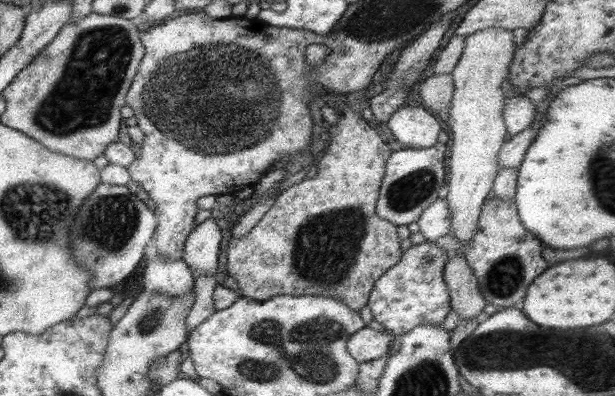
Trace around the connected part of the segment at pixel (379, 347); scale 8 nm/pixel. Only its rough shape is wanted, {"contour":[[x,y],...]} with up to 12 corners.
{"contour":[[369,327],[346,343],[359,363],[388,356],[396,340]]}

